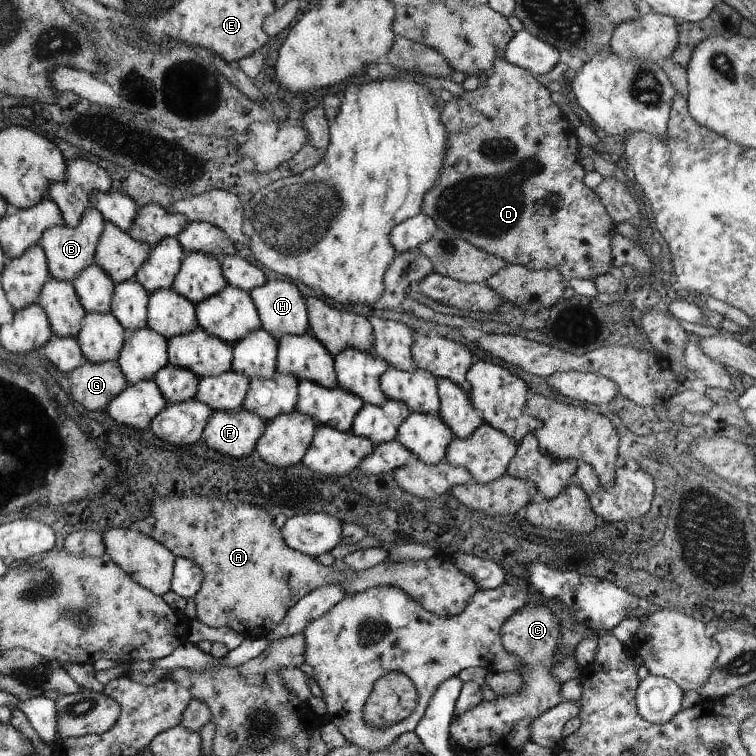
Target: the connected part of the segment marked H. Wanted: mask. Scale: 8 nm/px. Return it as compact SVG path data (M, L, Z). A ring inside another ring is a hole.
M286 280L266 281L249 294L259 317L261 328L268 331L278 342L284 335L306 335L310 333L309 316L305 298L294 282Z

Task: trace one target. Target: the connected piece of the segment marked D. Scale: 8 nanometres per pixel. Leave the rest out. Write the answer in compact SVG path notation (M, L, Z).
M505 58L496 59L493 71L488 75L488 84L474 91L465 91L462 98L452 97L449 102L442 104L441 121L449 135L446 139L446 148L434 186L425 194L422 201L421 212L428 215L437 224L438 229L446 231L448 236L457 236L466 239L480 250L495 257L503 258L508 265L524 265L525 267L540 269L555 269L564 278L565 284L570 279L593 279L609 272L612 264L611 234L614 232L614 224L606 214L605 208L593 189L588 188L583 181L586 171L580 163L579 149L581 144L577 137L577 127L563 114L560 107L552 101L551 91L539 84L534 75L527 70L511 65Z

